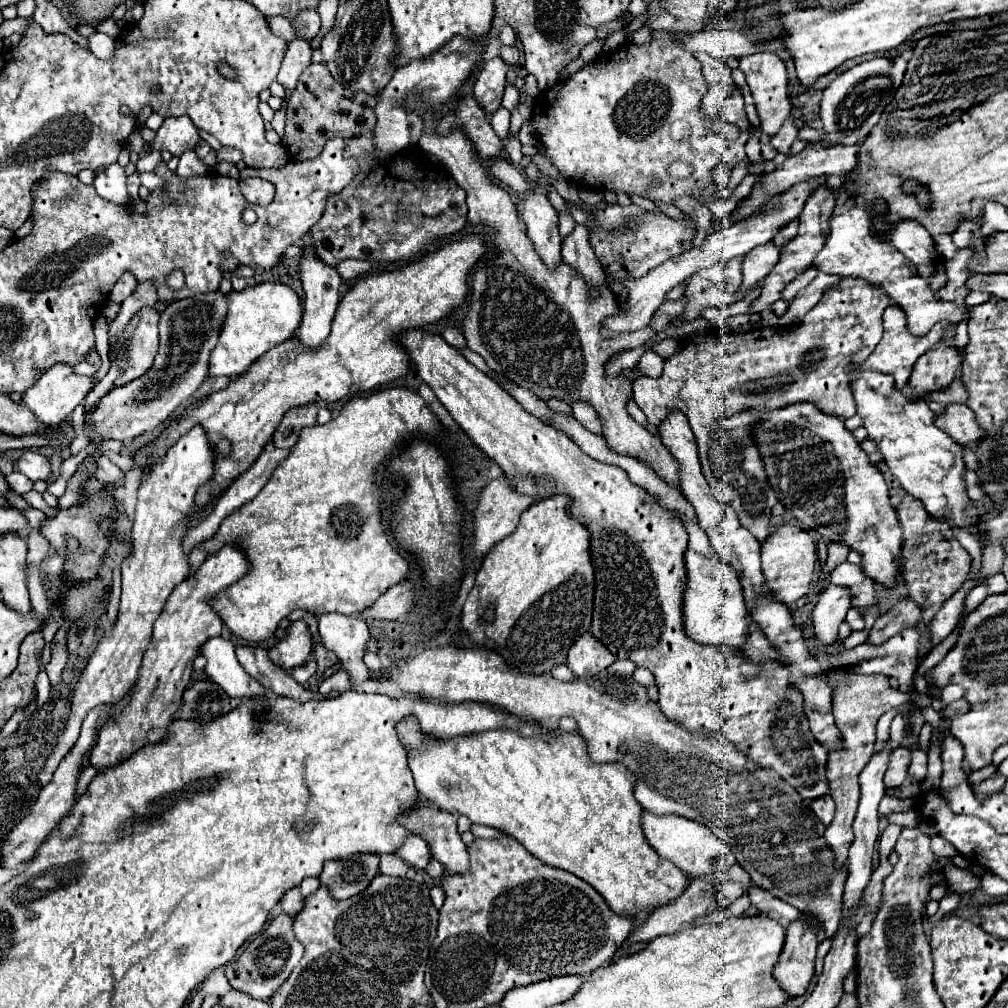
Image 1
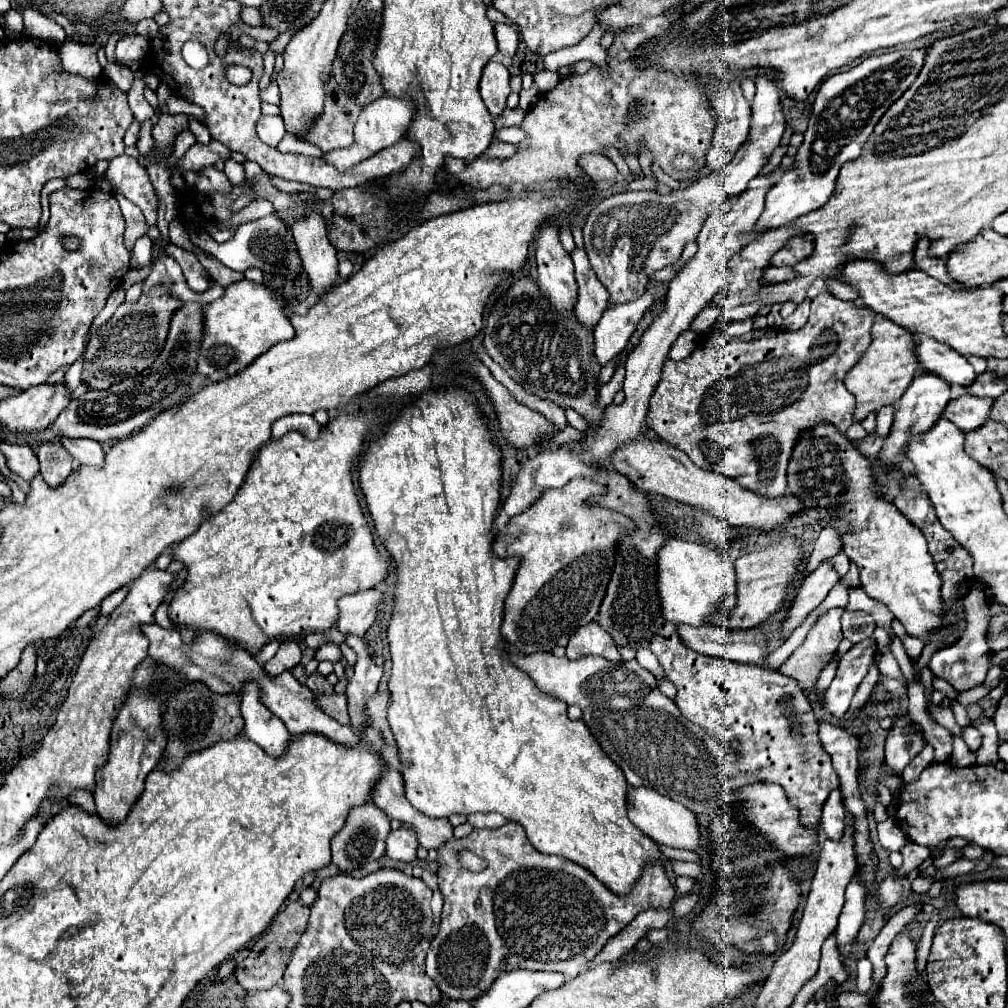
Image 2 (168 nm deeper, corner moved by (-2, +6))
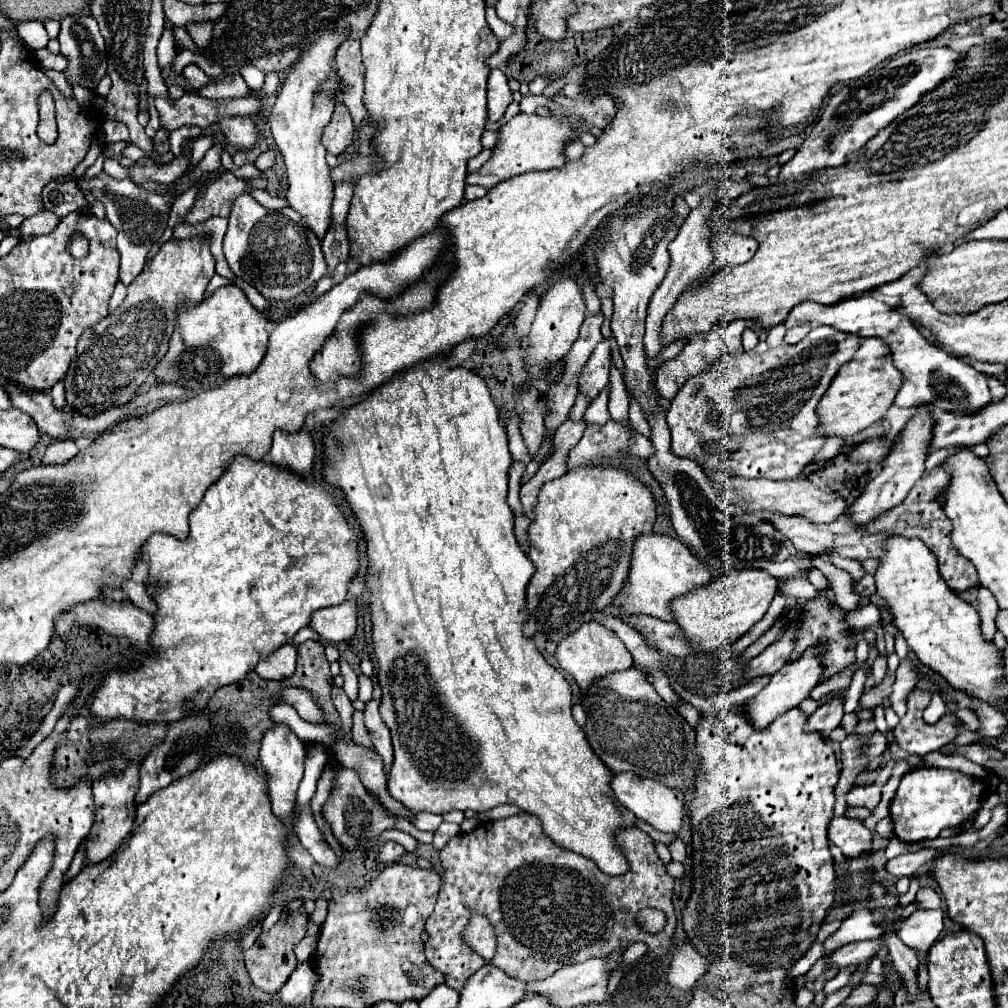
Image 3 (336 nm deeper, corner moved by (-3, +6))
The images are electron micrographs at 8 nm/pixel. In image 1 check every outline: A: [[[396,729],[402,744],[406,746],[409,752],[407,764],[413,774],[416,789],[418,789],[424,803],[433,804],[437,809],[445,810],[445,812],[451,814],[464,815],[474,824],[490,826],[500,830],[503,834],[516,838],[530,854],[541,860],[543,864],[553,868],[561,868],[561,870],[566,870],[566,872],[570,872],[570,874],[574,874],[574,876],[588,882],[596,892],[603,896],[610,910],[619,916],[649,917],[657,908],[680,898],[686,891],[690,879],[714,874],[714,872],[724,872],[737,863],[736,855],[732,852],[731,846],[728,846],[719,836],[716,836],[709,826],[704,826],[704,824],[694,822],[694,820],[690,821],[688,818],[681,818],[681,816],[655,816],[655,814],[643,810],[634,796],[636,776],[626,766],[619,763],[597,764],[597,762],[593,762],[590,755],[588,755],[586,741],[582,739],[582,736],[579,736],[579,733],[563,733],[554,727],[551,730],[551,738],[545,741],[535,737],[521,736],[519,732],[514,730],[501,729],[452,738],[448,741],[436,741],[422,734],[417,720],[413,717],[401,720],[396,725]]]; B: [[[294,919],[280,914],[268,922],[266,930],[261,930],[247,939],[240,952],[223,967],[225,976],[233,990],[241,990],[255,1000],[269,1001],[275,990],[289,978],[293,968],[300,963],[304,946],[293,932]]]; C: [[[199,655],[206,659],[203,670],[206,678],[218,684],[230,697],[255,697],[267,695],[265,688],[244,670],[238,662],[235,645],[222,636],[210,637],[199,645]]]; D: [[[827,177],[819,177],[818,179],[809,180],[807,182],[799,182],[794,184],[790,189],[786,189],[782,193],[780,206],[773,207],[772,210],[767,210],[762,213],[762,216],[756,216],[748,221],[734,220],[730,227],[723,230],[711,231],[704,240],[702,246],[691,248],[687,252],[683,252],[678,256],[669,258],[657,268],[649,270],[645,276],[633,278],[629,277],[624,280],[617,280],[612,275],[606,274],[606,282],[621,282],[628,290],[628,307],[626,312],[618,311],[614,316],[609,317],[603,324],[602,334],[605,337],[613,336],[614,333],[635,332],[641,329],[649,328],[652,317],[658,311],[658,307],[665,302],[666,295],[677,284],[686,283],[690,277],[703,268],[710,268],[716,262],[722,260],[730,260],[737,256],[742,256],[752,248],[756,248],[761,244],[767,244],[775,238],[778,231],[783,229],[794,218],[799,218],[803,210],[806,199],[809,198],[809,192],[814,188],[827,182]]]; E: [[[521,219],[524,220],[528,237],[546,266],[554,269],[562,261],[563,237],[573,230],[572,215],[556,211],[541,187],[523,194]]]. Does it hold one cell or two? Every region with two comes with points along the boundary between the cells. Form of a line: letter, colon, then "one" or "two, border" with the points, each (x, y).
A: two, border (645, 811), (641, 815), (640, 822), (646, 842), (661, 857), (671, 861), (690, 878)
B: one
C: one
D: one
E: two, border (557, 211), (558, 232), (562, 237)

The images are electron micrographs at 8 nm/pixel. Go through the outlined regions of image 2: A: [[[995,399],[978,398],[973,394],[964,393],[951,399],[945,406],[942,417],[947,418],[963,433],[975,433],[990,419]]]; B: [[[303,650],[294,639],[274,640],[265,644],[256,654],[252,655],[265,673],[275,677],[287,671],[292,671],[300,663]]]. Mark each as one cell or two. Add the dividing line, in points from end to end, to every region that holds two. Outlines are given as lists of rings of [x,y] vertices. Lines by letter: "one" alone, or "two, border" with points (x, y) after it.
A: one
B: two, border (282, 640), (275, 654), (262, 664)

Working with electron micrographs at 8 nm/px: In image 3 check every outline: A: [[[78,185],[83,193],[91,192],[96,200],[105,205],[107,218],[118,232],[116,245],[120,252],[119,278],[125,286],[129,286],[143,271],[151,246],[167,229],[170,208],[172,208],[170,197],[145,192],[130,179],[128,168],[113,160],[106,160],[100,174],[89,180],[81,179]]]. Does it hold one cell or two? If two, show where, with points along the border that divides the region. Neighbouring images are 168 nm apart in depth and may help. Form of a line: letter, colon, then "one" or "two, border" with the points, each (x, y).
A: two, border (103, 171), (115, 179), (129, 179)

